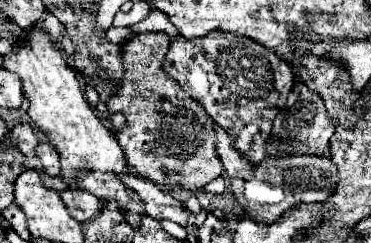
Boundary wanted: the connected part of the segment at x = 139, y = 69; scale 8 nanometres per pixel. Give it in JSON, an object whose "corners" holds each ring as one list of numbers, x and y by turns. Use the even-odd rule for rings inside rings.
{"corners":[[164,32,136,34,122,46,124,80,118,94,110,98,108,110,126,116,126,128,116,132,130,168,164,190,198,190,222,176,222,162,216,154,216,134,212,120,198,102,186,96,178,82,168,78,162,68,170,38],[130,150,130,154,126,154]]}

